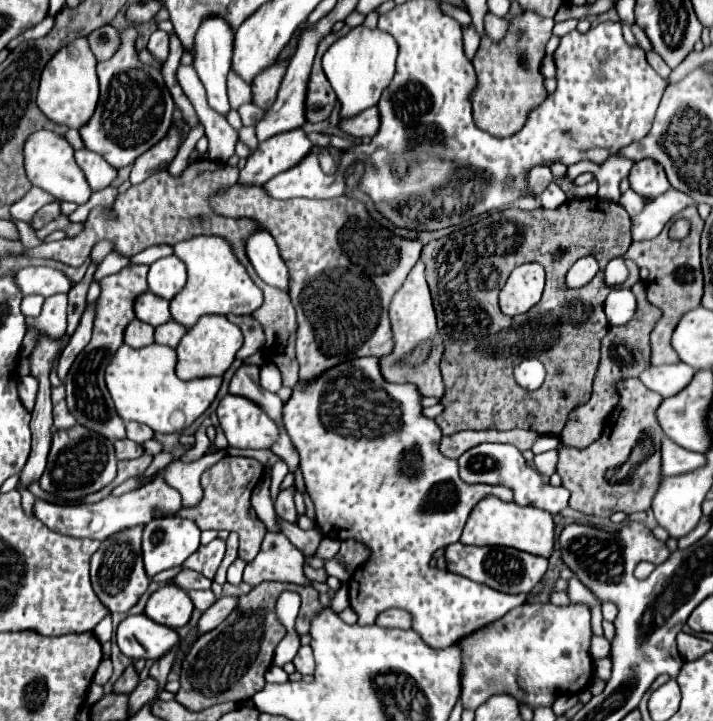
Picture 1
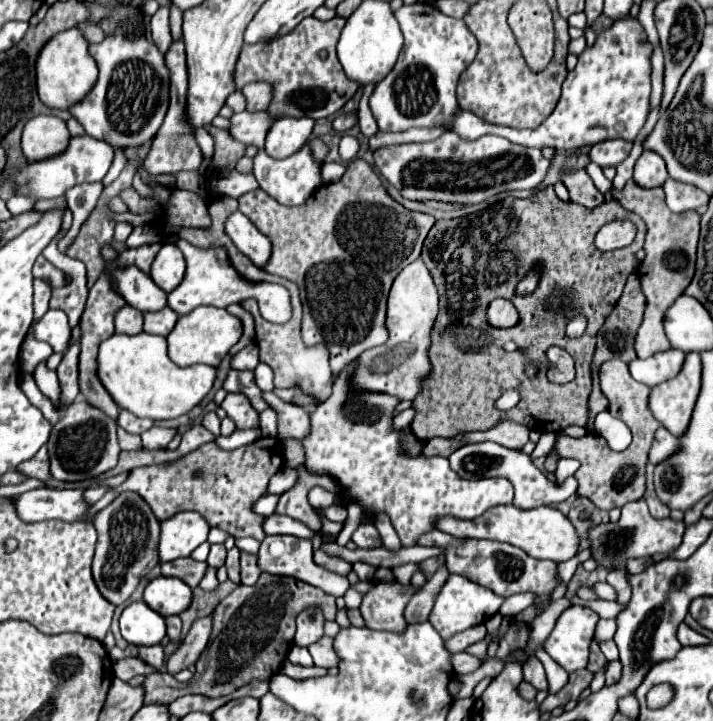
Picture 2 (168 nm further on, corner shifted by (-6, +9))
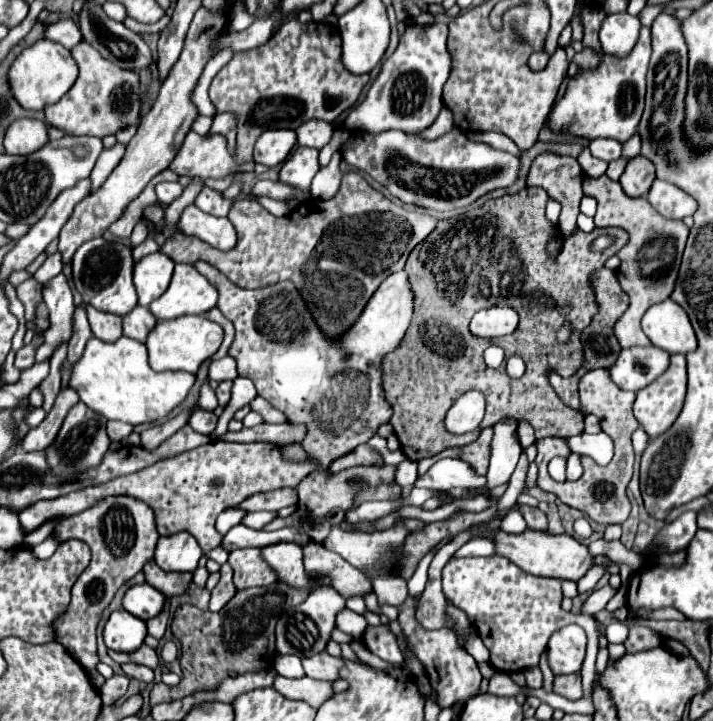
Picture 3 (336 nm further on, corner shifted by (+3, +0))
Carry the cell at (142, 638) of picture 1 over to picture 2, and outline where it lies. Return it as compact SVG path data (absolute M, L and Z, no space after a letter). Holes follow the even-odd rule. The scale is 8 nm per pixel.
M136 601L122 611L120 633L132 645L156 645L166 635L166 623L144 601Z

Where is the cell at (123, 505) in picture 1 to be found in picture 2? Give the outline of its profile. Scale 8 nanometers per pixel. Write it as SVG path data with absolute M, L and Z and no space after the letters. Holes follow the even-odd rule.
M34 489L22 495L12 495L10 499L16 505L16 515L28 523L40 523L46 519L80 521L80 517L88 511L80 489Z

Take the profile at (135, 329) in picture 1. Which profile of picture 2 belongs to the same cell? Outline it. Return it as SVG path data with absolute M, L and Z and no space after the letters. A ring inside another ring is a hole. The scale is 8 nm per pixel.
M124 305L118 309L118 313L114 313L116 333L138 335L138 333L142 333L142 325L144 325L144 315L130 305Z

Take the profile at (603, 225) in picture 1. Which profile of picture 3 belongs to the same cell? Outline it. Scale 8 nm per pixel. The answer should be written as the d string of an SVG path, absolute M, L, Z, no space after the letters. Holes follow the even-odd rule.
M525 188L519 194L503 196L499 200L489 200L479 210L471 210L463 216L441 220L437 228L419 242L413 252L407 258L405 272L409 274L409 282L415 290L415 318L407 330L407 338L403 338L403 346L399 350L387 354L385 358L385 372L383 372L383 388L385 398L393 406L391 426L401 442L401 450L409 460L419 462L421 458L435 456L443 452L445 448L453 446L465 446L471 444L479 432L467 432L467 434L451 434L445 428L445 414L455 404L455 400L469 392L479 390L485 394L487 400L487 412L483 418L483 428L493 426L503 418L513 418L517 422L525 420L535 428L535 438L547 438L547 436L577 436L583 432L583 414L577 410L571 410L561 402L561 398L553 392L553 388L547 382L547 372L553 368L561 376L573 376L579 366L583 364L583 344L579 340L585 326L591 324L593 316L599 312L599 304L595 298L591 276L595 270L605 266L605 260L615 256L629 240L629 234L618 227L595 228L593 232L575 230L573 234L562 237L562 247L558 255L547 254L547 244L555 236L555 226L545 216L545 202L547 194L539 188ZM613 233L616 240L603 254L589 252L591 240L601 234ZM491 306L509 306L519 314L519 326L513 334L503 338L477 338L469 332L469 320L473 314L481 308ZM561 322L573 322L573 336L567 346L561 346L555 340L555 332L561 326ZM489 344L497 344L505 350L505 358L511 354L519 354L527 370L519 380L511 380L507 374L503 374L503 366L489 368L483 362L483 350Z

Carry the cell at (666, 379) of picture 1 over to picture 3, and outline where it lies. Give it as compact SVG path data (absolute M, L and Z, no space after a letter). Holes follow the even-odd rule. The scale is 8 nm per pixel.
M633 346L621 350L615 366L611 366L613 382L623 390L643 390L667 370L671 356L657 346Z

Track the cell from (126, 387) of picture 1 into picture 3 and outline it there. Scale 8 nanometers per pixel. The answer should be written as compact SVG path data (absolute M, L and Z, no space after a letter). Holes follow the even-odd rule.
M125 336L111 344L91 338L69 380L69 386L75 388L79 398L91 410L105 416L107 420L121 420L133 426L163 420L187 398L193 384L195 376L187 372L155 372L149 366L147 346Z

